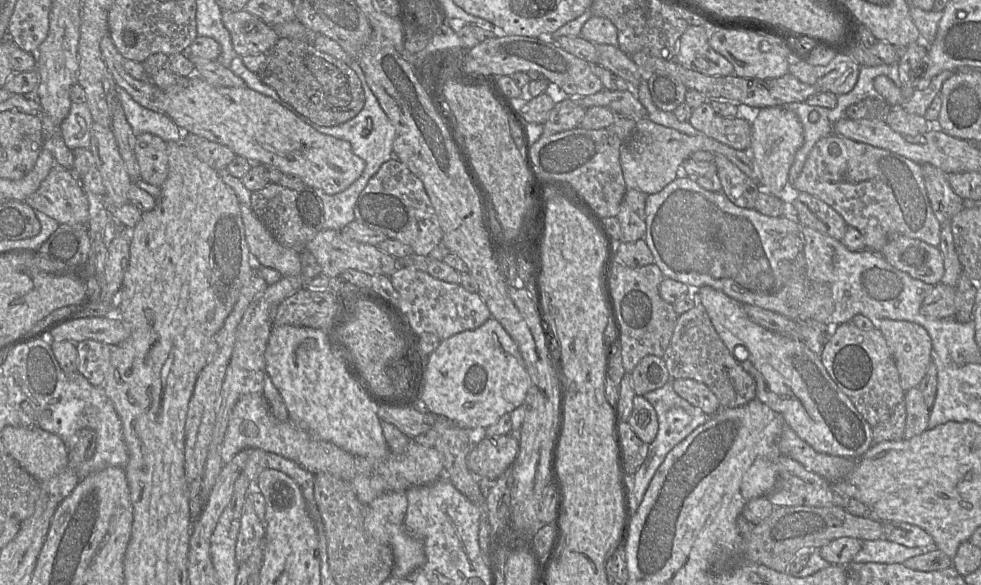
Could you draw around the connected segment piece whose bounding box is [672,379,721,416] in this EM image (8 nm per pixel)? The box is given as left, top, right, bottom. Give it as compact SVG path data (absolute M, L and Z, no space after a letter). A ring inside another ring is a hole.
M674 379L672 385L680 397L700 408L708 416L721 409L717 396L702 382L694 379Z

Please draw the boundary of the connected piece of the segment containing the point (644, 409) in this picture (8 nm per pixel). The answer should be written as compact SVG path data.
M635 395L633 410L627 422L635 434L647 444L652 443L657 436L659 430L657 413L644 396Z

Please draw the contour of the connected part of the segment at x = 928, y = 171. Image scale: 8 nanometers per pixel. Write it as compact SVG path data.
M922 164L921 169L932 210L942 229L943 224L951 223L952 218L965 208L963 199L952 189L946 173L931 164Z

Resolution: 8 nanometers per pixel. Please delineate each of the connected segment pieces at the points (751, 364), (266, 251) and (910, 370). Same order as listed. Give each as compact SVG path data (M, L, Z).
M702 286L697 289L697 296L698 302L702 304L706 309L707 314L716 332L718 333L723 343L726 345L727 349L729 350L732 357L735 359L736 363L754 378L756 383L756 398L775 412L779 413L786 425L788 425L797 434L799 438L809 444L817 452L834 456L861 457L868 451L868 449L874 444L872 438L872 427L859 413L859 411L856 409L851 400L838 388L838 386L824 367L821 357L817 353L812 351L803 342L799 340L794 340L792 338L786 337L785 335L778 334L755 323L747 316L742 303L729 297L720 290L717 290L710 286Z
M241 204L240 211L245 229L246 242L255 260L255 268L260 266L272 268L278 271L282 277L299 276L301 274L300 253L281 245L255 215L251 207Z
M881 319L876 321L897 367L900 385L906 392L918 387L932 361L932 340L921 325Z

